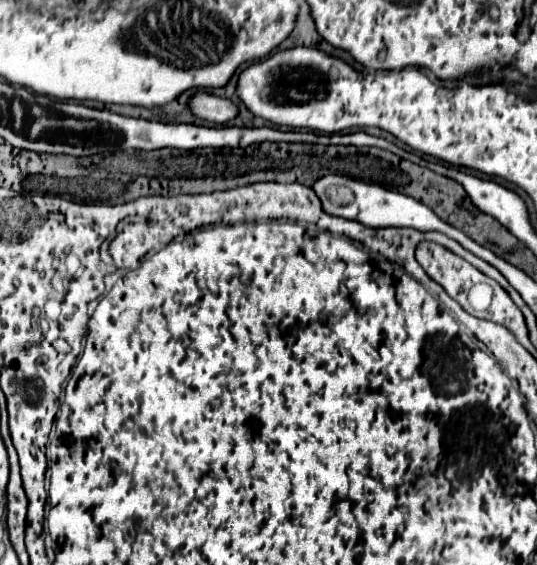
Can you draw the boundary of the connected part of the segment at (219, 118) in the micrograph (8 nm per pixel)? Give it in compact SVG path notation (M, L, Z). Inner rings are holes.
M196 95L190 101L190 107L194 115L206 121L212 121L216 125L226 125L228 121L232 121L238 115L236 103L224 97L216 97L216 95Z

